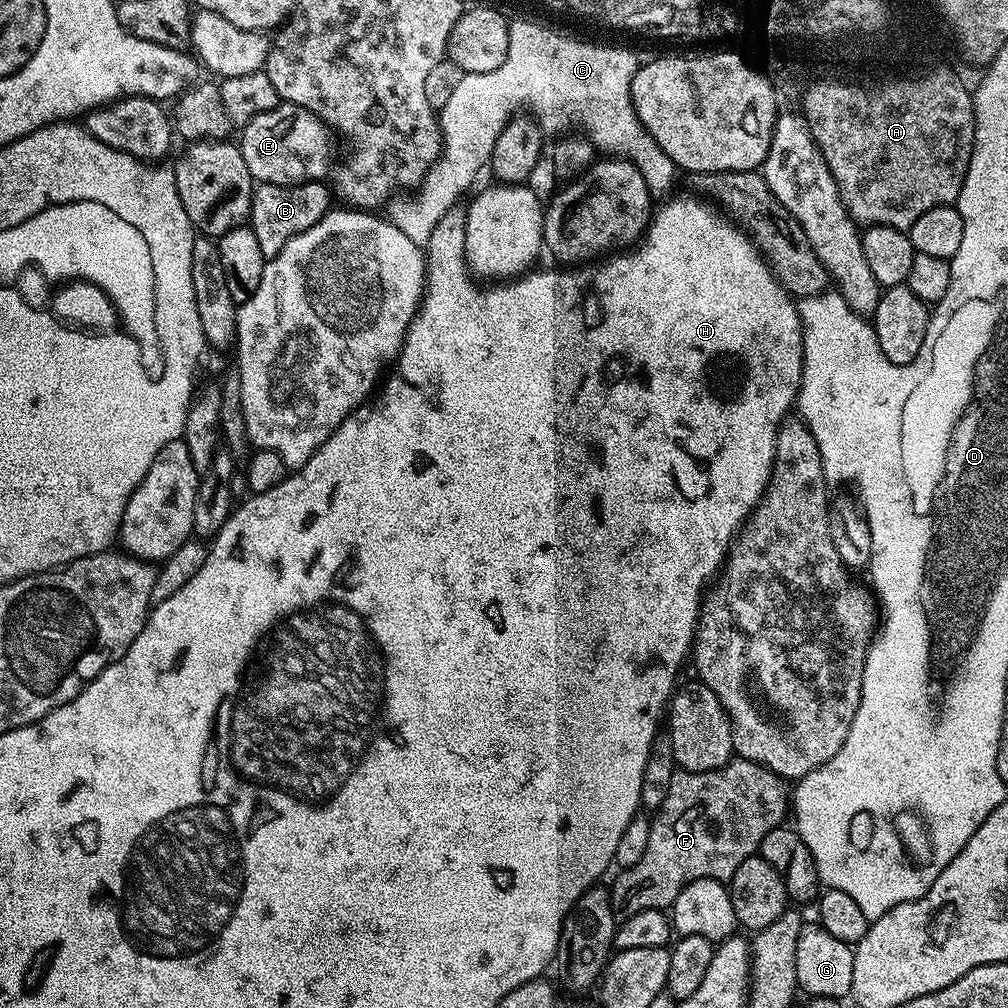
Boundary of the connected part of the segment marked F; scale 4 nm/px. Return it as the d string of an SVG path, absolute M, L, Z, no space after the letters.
M733 758L718 770L709 772L686 772L677 770L668 786L665 801L651 817L649 841L646 852L634 866L623 869L621 875L610 884L612 911L623 918L651 908L671 909L680 899L680 891L695 880L731 881L734 870L746 862L746 858L757 855L762 838L770 830L785 823L784 815L790 812L790 784L783 776L774 774L761 764Z

